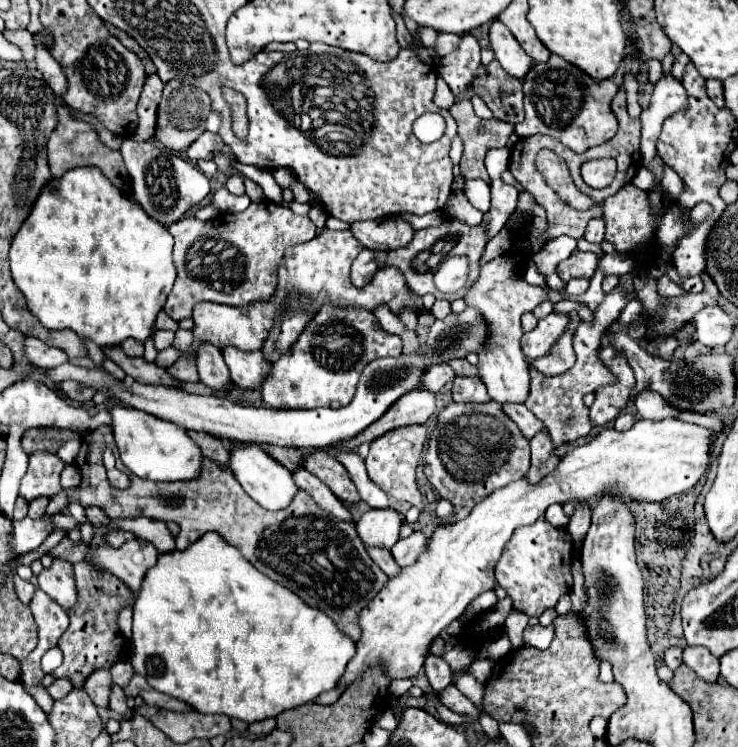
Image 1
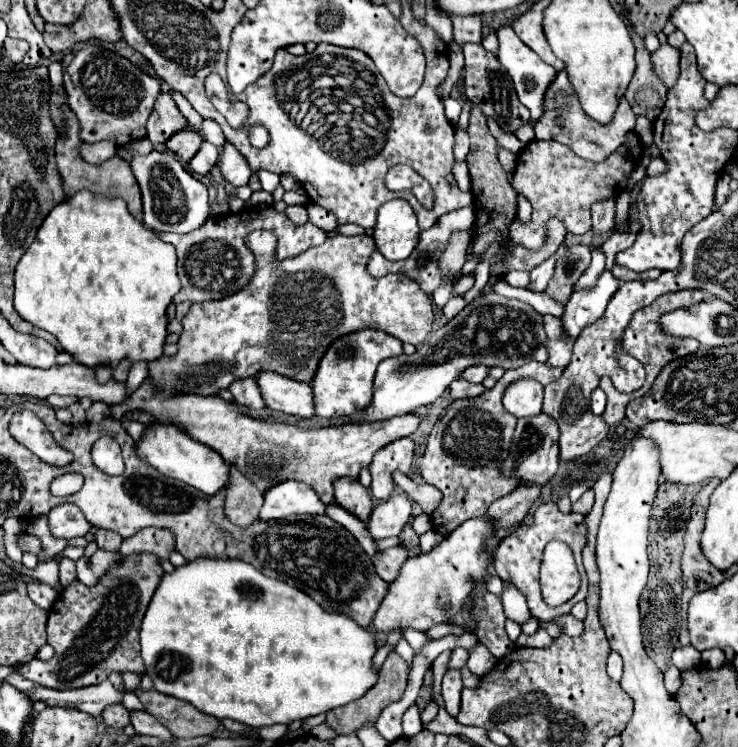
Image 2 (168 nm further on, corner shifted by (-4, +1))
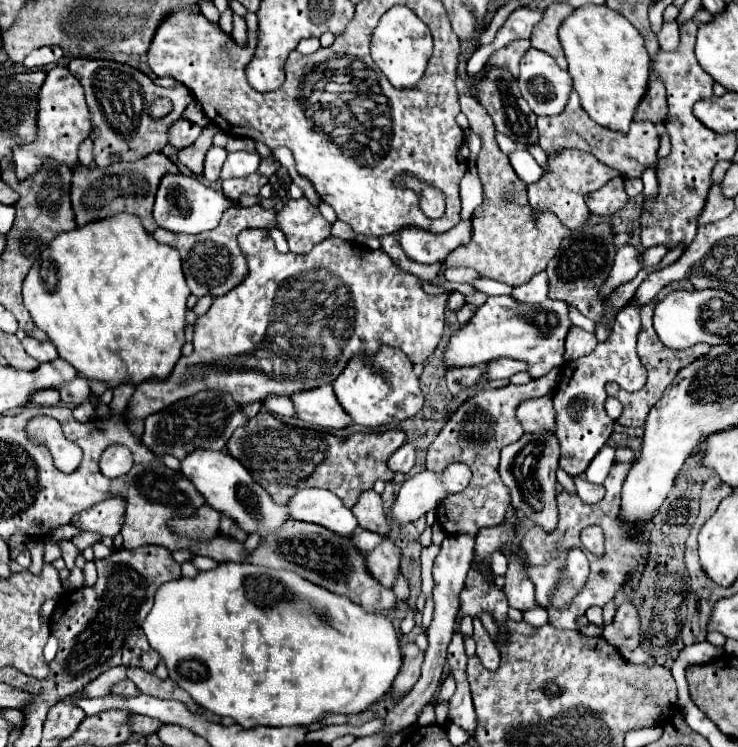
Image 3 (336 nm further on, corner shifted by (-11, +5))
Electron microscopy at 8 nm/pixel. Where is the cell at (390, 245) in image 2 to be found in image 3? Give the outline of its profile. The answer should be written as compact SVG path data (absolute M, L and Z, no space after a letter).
M462 220L456 228L444 234L432 234L420 228L402 228L398 232L404 252L412 260L422 264L436 264L436 262L442 264L452 250L468 244L470 236L472 236L470 220Z

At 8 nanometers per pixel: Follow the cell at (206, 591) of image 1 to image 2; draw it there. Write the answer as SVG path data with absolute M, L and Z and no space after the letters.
M201 556L201 560L191 560L185 566L175 568L171 574L163 574L153 594L153 602L147 608L143 624L141 624L141 658L145 662L145 674L153 678L155 690L179 700L187 700L201 712L217 716L219 720L233 718L251 728L271 726L271 724L289 724L293 720L303 720L321 712L329 712L337 706L345 706L361 698L377 682L377 672L373 672L373 664L371 664L375 650L377 646L375 646L375 636L371 630L363 630L345 614L325 612L315 600L309 600L305 592L289 584L281 584L279 580L269 580L267 576L257 572L257 568L249 566L243 560L209 560L207 556Z

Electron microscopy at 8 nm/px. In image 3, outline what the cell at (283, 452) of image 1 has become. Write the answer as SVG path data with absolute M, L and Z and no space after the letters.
M260 412L234 432L228 440L228 452L242 462L280 506L286 506L300 488L324 488L334 492L346 508L352 508L362 492L372 490L376 480L392 480L394 472L386 462L402 444L404 432L400 430L356 432L348 438L338 438L326 432L294 428L276 420L270 412Z

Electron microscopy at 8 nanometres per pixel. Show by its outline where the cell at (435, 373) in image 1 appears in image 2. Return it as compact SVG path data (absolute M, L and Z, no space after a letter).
M469 366L469 368L465 368L465 372L461 372L459 378L479 384L479 382L483 382L483 378L487 376L487 372L489 372L487 366Z

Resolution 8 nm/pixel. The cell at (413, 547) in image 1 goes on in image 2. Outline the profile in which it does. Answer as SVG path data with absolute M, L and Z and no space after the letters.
M403 544L379 552L379 554L373 558L373 564L375 564L377 574L379 574L385 582L393 582L393 580L399 576L399 570L401 570L403 562L407 560L407 556L409 556L409 550L407 550Z

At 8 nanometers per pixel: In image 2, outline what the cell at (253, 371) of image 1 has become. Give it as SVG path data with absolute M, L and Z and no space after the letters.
M257 372L255 382L261 390L261 396L267 406L293 414L299 418L315 416L313 412L313 392L309 384L289 380L277 372Z

